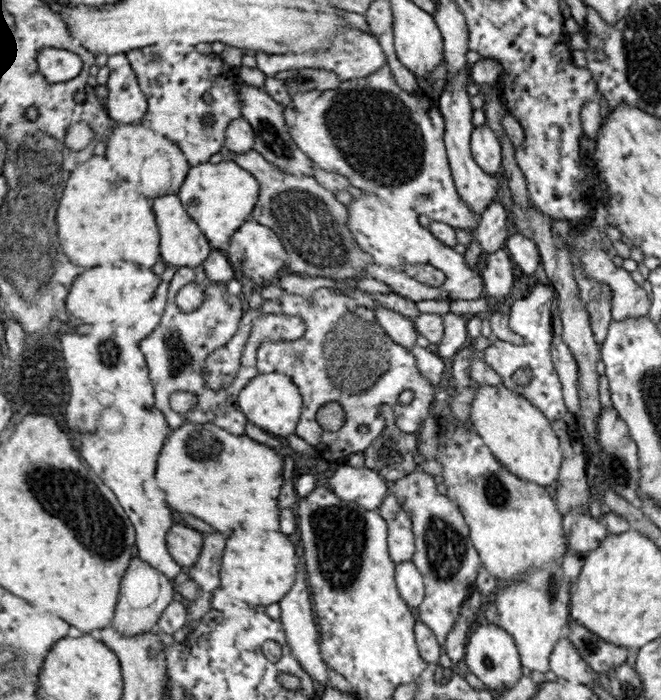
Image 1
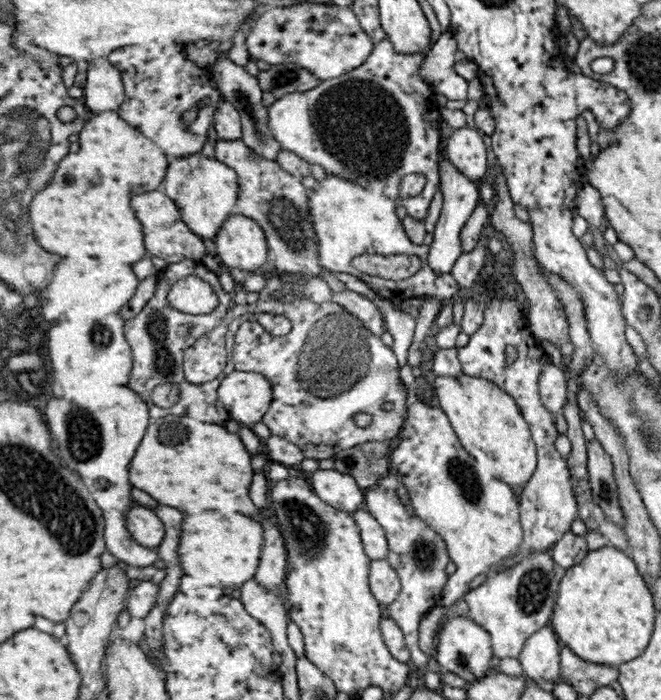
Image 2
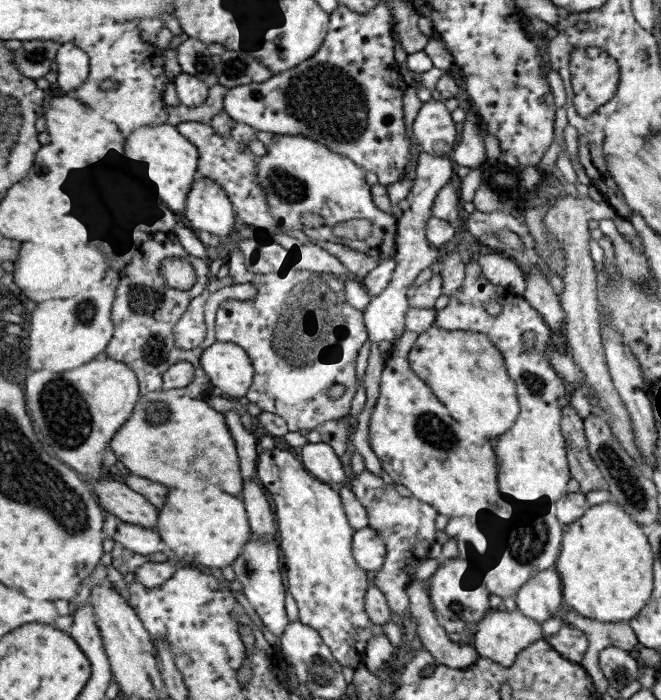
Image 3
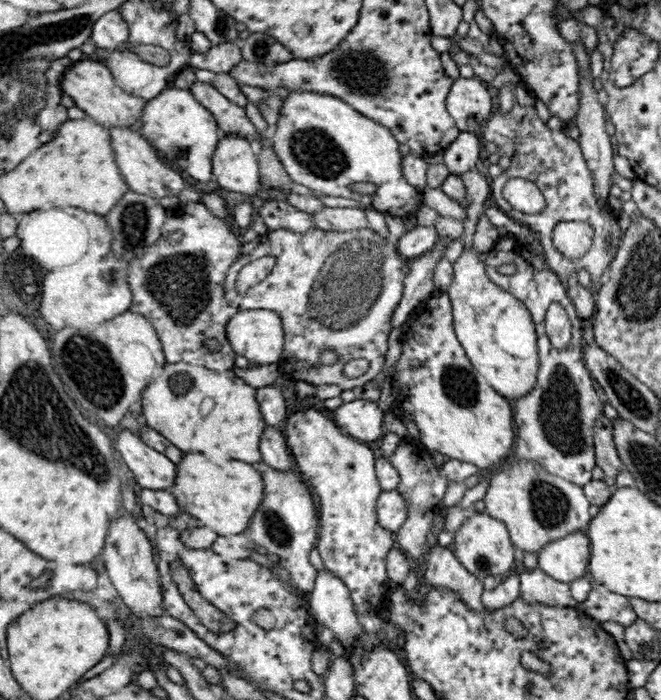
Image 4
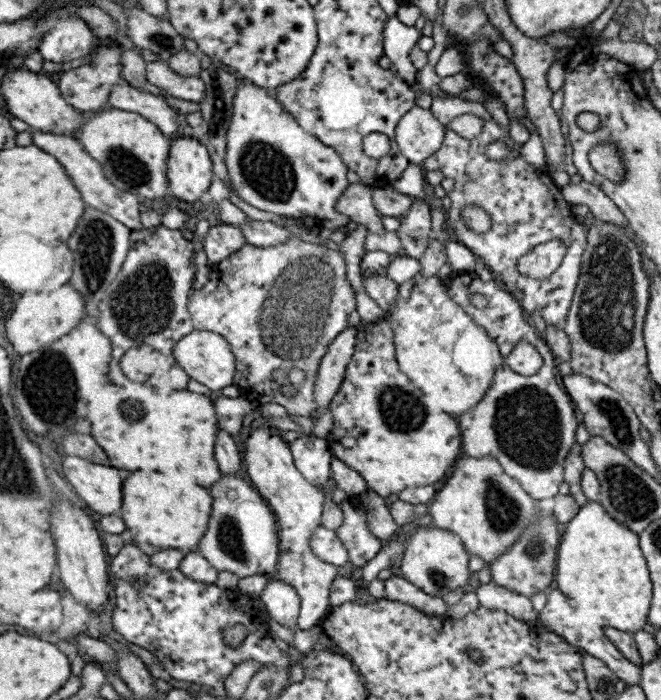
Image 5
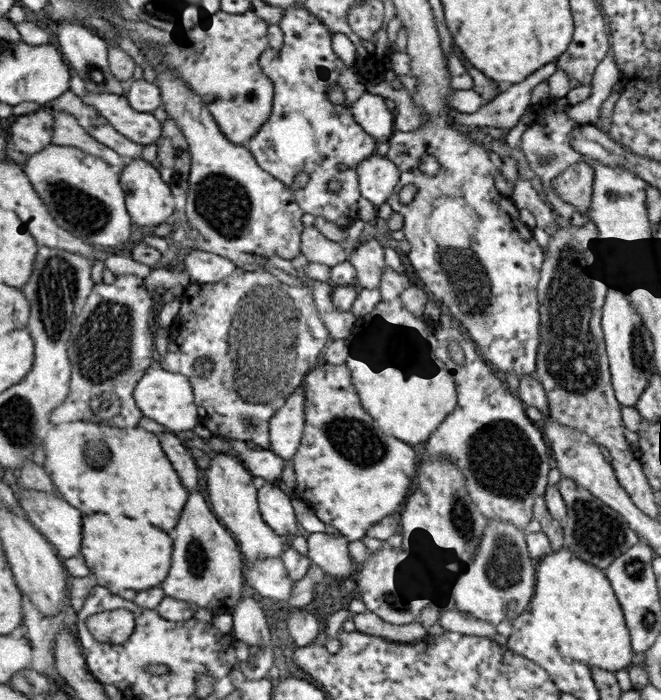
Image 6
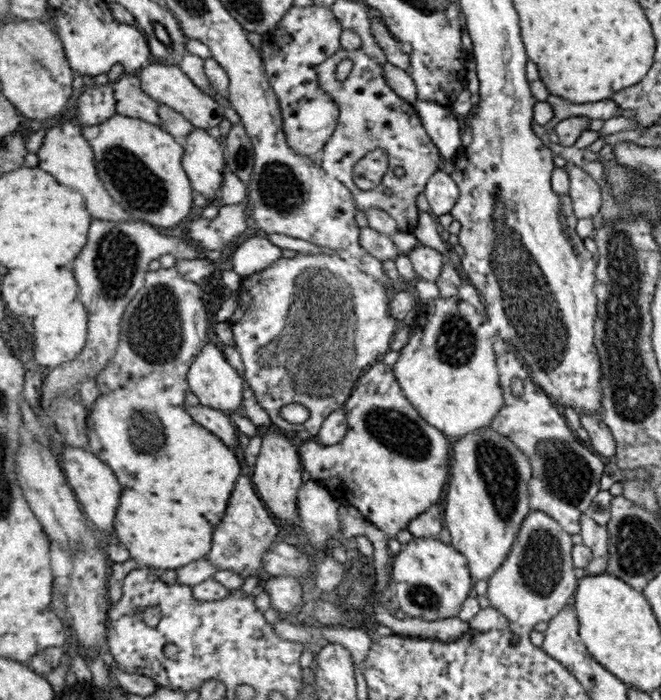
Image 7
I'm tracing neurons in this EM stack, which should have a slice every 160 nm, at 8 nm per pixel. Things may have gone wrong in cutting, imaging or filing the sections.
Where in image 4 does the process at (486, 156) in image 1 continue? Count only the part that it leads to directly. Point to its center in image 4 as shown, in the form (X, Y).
(468, 104)

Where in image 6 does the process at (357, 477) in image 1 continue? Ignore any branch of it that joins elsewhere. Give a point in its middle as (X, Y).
(275, 508)

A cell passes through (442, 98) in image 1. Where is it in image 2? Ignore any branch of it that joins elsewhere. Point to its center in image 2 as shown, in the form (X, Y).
(459, 197)

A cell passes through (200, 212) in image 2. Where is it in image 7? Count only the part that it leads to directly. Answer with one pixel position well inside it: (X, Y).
(143, 167)

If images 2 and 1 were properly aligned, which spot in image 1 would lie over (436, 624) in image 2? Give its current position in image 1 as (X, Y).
(453, 616)

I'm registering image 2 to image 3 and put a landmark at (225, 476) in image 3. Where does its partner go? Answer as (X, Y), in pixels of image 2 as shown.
(225, 492)

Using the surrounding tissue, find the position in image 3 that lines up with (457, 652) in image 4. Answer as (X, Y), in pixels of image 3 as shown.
(421, 681)

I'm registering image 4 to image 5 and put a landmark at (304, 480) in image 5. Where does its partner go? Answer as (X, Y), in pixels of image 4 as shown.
(344, 444)

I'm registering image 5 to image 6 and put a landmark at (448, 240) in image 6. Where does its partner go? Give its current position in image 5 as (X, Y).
(481, 201)

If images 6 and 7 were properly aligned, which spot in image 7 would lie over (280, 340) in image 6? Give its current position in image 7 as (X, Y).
(344, 338)

